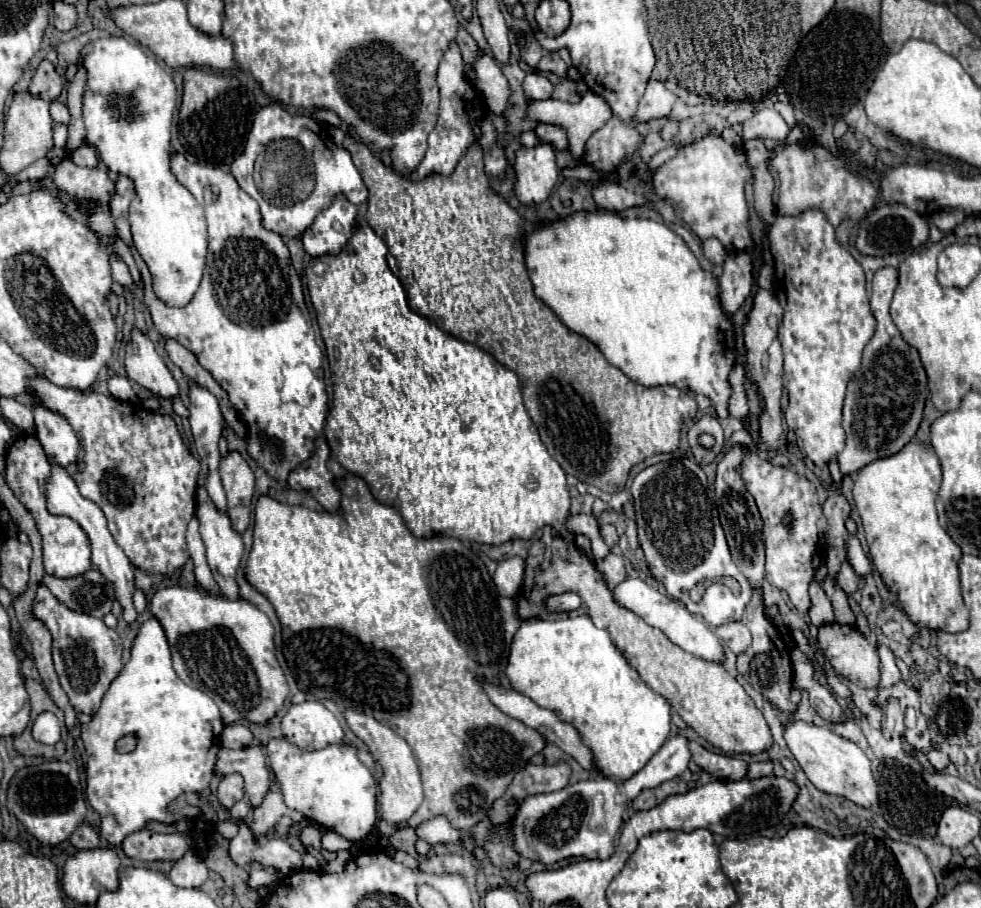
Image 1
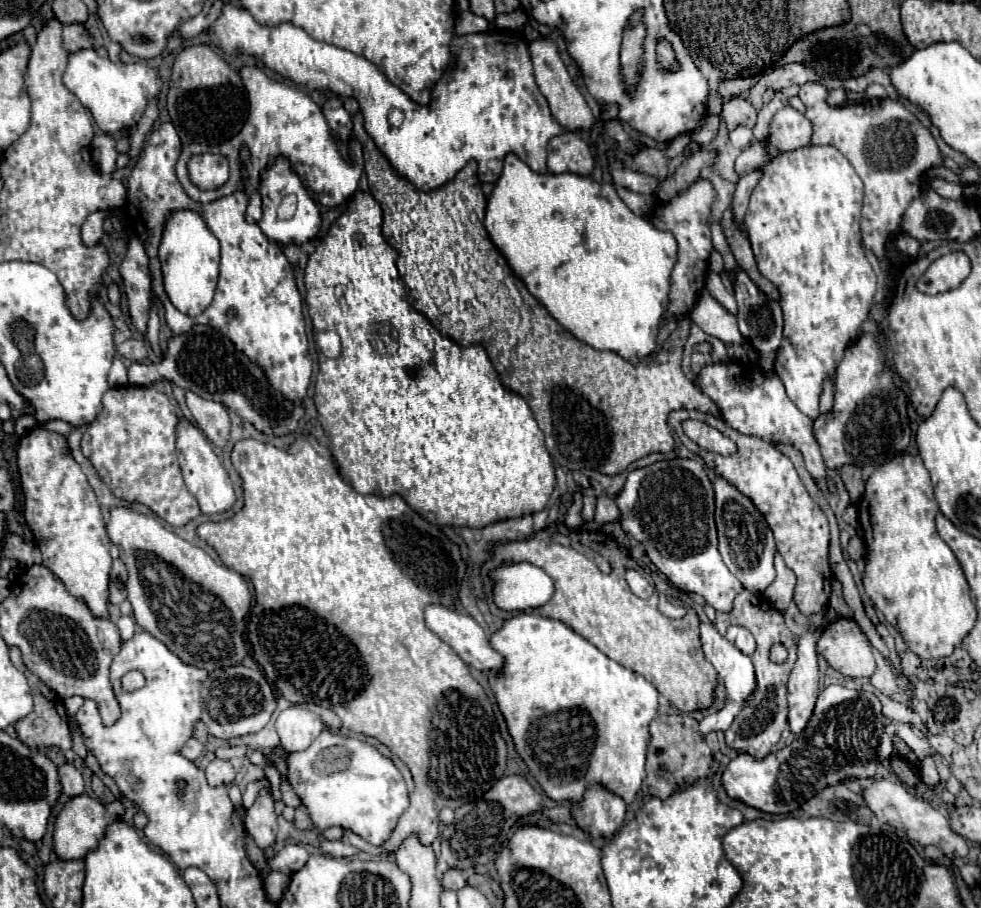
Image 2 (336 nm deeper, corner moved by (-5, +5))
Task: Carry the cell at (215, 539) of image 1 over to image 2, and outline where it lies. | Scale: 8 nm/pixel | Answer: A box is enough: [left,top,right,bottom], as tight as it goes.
[177,418,235,514]

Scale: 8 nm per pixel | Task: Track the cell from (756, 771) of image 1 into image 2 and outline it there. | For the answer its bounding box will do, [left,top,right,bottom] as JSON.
[789,630,819,734]

